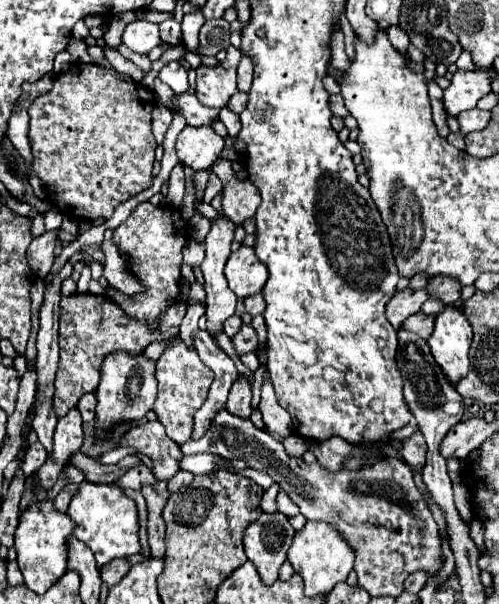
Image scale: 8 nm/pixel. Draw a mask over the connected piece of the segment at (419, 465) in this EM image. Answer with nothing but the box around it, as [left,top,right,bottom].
[403,429,427,471]

